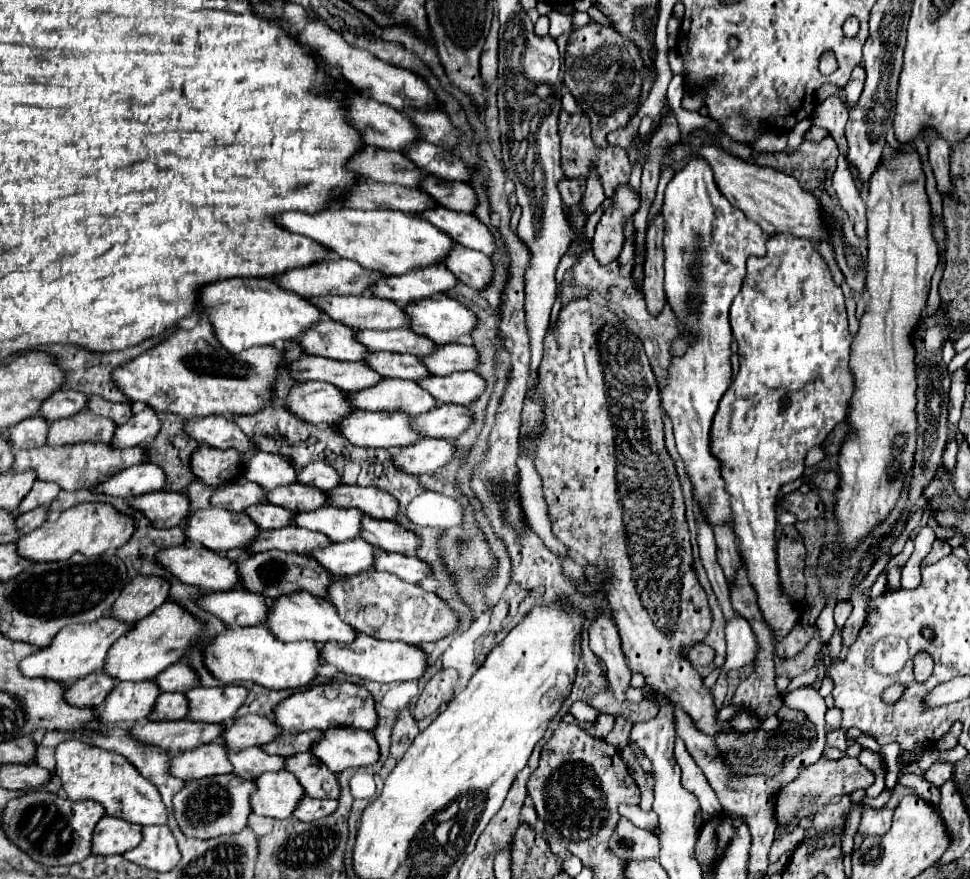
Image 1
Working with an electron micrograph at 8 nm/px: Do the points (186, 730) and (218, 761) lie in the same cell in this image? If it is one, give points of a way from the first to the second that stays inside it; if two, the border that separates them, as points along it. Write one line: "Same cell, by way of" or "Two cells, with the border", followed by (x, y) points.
Two cells, with the border (172, 755), (182, 751), (196, 749), (196, 747), (200, 747), (200, 745), (205, 745), (216, 741), (222, 741)

